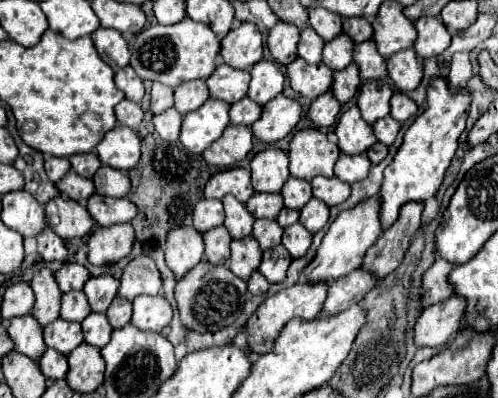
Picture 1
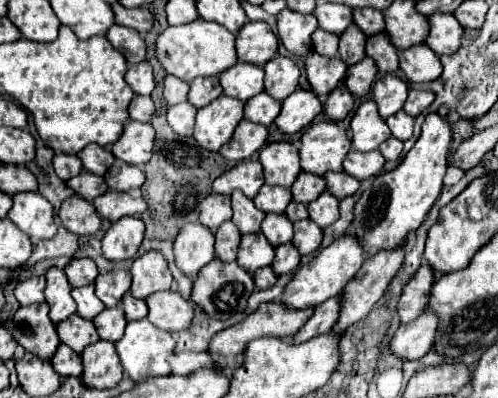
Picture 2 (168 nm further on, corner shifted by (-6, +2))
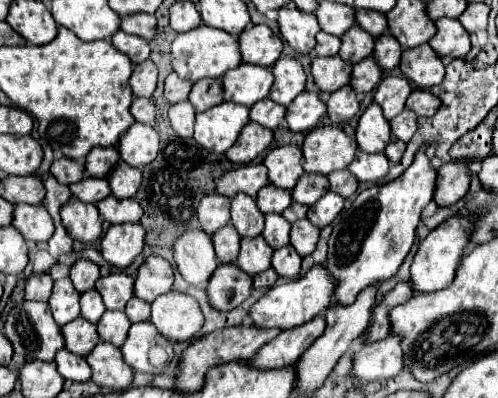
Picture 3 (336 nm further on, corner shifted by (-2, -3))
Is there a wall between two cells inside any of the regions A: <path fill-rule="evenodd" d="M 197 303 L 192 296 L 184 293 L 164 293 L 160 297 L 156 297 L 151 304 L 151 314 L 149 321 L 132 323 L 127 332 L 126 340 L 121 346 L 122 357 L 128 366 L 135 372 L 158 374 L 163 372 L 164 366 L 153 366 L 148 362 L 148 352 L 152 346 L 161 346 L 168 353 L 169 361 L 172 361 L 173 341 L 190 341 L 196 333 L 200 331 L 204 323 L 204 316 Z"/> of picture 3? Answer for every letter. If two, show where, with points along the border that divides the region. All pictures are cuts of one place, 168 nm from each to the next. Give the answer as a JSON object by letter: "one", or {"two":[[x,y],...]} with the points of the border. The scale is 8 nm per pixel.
{"A":{"two":[[149,321],[160,332],[171,343]]}}

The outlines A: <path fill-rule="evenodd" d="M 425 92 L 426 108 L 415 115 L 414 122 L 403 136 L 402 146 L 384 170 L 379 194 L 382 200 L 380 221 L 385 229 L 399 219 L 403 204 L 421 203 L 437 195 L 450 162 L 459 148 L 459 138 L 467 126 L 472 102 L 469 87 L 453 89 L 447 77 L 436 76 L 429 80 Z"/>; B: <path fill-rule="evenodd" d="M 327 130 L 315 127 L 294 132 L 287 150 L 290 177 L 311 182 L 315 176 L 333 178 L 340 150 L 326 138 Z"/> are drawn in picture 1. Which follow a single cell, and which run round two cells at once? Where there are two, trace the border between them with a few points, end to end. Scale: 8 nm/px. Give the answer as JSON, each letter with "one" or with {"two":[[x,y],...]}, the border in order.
{"A":"one","B":"one"}

